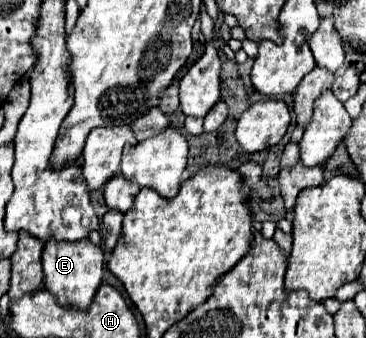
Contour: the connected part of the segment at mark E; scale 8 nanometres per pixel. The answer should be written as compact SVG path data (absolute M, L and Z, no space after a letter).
M48 241L42 253L42 267L44 267L44 287L54 293L60 305L72 305L78 309L86 309L96 291L102 283L102 267L104 255L98 245L88 241L76 241L74 245L66 241Z

